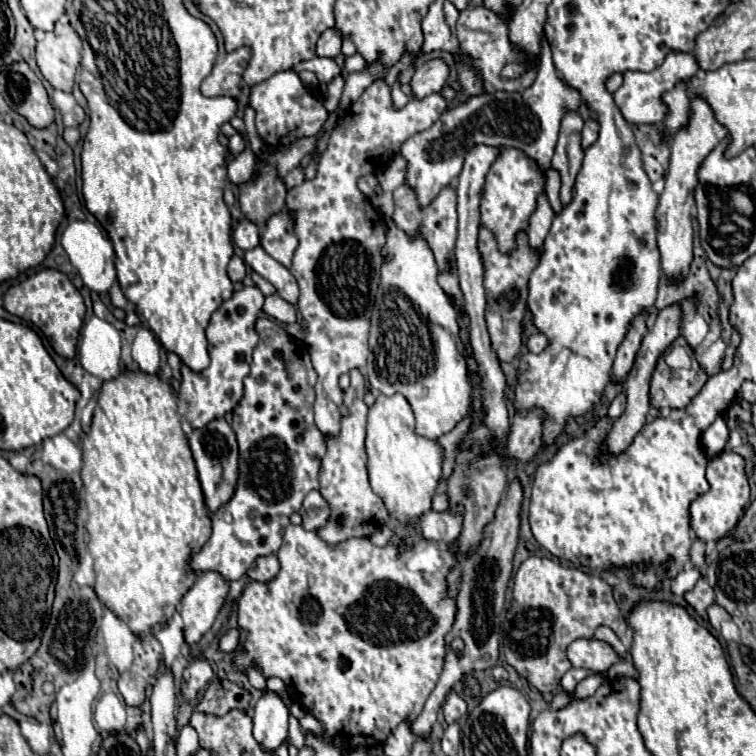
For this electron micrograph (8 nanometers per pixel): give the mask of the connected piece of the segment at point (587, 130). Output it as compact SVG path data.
M588 119L588 121L584 123L584 129L582 129L584 149L586 149L588 145L592 145L592 143L596 141L596 137L598 137L598 121L596 121L596 119Z

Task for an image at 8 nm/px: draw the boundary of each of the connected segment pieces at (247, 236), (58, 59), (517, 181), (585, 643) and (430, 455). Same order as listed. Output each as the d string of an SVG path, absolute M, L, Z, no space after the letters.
M242 219L236 225L236 229L234 229L234 243L242 251L248 251L248 249L258 247L260 245L260 231L258 231L258 227L252 221Z
M56 23L52 33L44 33L36 45L36 61L44 79L60 91L70 93L80 65L82 39L70 23Z
M502 147L498 159L494 161L492 169L488 171L484 195L480 203L480 223L486 229L492 229L496 235L498 247L508 253L514 245L514 237L520 229L528 227L528 219L536 209L536 195L544 191L544 175L536 169L534 161L528 159L520 149Z
M576 639L568 645L568 659L574 667L582 667L594 673L608 671L614 663L620 661L618 653L608 643L598 639Z
M378 395L368 411L366 425L368 475L376 495L382 497L390 517L412 527L424 513L432 509L432 497L442 479L444 451L438 441L422 437L414 427L414 413L402 395Z

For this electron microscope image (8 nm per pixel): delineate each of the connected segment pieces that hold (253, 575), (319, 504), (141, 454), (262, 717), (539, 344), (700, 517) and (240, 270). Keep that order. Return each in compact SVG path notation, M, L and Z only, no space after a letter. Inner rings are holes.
M264 555L264 557L258 557L254 567L250 567L246 571L246 575L254 581L270 581L272 577L276 577L280 565L278 565L278 559L276 555Z
M312 491L304 499L304 503L300 507L300 515L302 515L302 521L304 521L302 527L308 529L308 531L316 531L316 529L320 529L328 523L330 507L318 491Z
M124 373L122 377L104 383L100 397L98 397L98 405L94 409L94 419L90 425L90 433L82 437L82 447L84 447L84 467L82 467L82 481L86 487L86 507L88 507L88 533L90 533L90 543L88 543L88 551L94 557L94 571L96 571L96 585L94 591L100 599L100 603L108 609L112 609L112 613L116 613L116 617L120 617L134 635L150 635L152 627L156 625L166 625L172 615L176 613L176 607L180 605L182 597L186 595L186 591L194 585L196 581L196 571L190 567L190 559L196 551L202 549L202 545L208 541L210 533L212 533L212 521L210 521L210 511L204 503L204 493L200 487L200 479L198 479L198 471L192 459L192 451L188 445L188 439L182 431L182 415L178 413L178 405L172 393L172 387L164 381L160 381L156 375L144 375L144 373Z
M266 689L254 707L254 737L262 749L274 751L288 737L288 707L284 699Z
M538 333L538 335L532 335L532 337L528 337L526 345L528 345L530 353L542 353L542 351L544 351L544 349L546 349L546 346L548 345L548 339L546 335Z
M722 451L720 455L710 459L706 469L706 479L710 483L710 491L690 503L690 509L688 509L690 527L700 541L716 543L736 527L738 519L744 515L744 509L750 501L748 477L744 473L744 459L732 451Z
M236 255L230 259L230 265L228 265L228 277L230 277L232 283L242 281L242 279L246 277L246 265L244 265L244 261L242 261L240 257L236 257Z

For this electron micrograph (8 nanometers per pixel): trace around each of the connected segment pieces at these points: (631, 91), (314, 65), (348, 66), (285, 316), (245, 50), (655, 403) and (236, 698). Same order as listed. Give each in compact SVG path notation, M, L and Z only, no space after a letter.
M670 51L660 67L656 67L650 73L640 73L640 71L626 71L624 73L624 83L620 89L614 93L614 103L618 105L622 117L628 123L640 125L640 123L660 123L668 115L668 107L662 101L662 95L670 91L674 85L678 85L682 79L694 77L698 71L698 61L692 53L684 51Z
M314 57L310 61L302 61L298 63L296 67L292 67L294 71L302 71L302 69L308 69L312 73L316 73L318 81L322 83L328 83L332 81L336 75L340 75L340 67L336 65L334 59L326 59L326 57Z
M354 53L354 55L350 55L350 57L346 57L346 59L344 59L344 67L342 67L342 75L346 77L348 73L360 71L360 69L364 69L364 65L366 65L364 57L362 57L360 53Z
M278 293L264 297L262 311L268 317L280 321L280 323L296 323L296 307L292 303L288 303L288 301L284 301Z
M240 47L232 53L228 53L220 63L214 65L210 75L202 81L202 93L206 97L218 97L218 95L230 95L236 97L242 91L242 73L248 65L252 51L250 47Z
M660 357L650 383L650 403L656 409L664 405L682 409L698 395L706 379L708 375L698 367L696 359L692 369L672 369L666 365L664 357Z
M212 679L206 693L198 701L196 709L202 713L224 715L230 709L246 709L250 703L250 693L228 679Z

